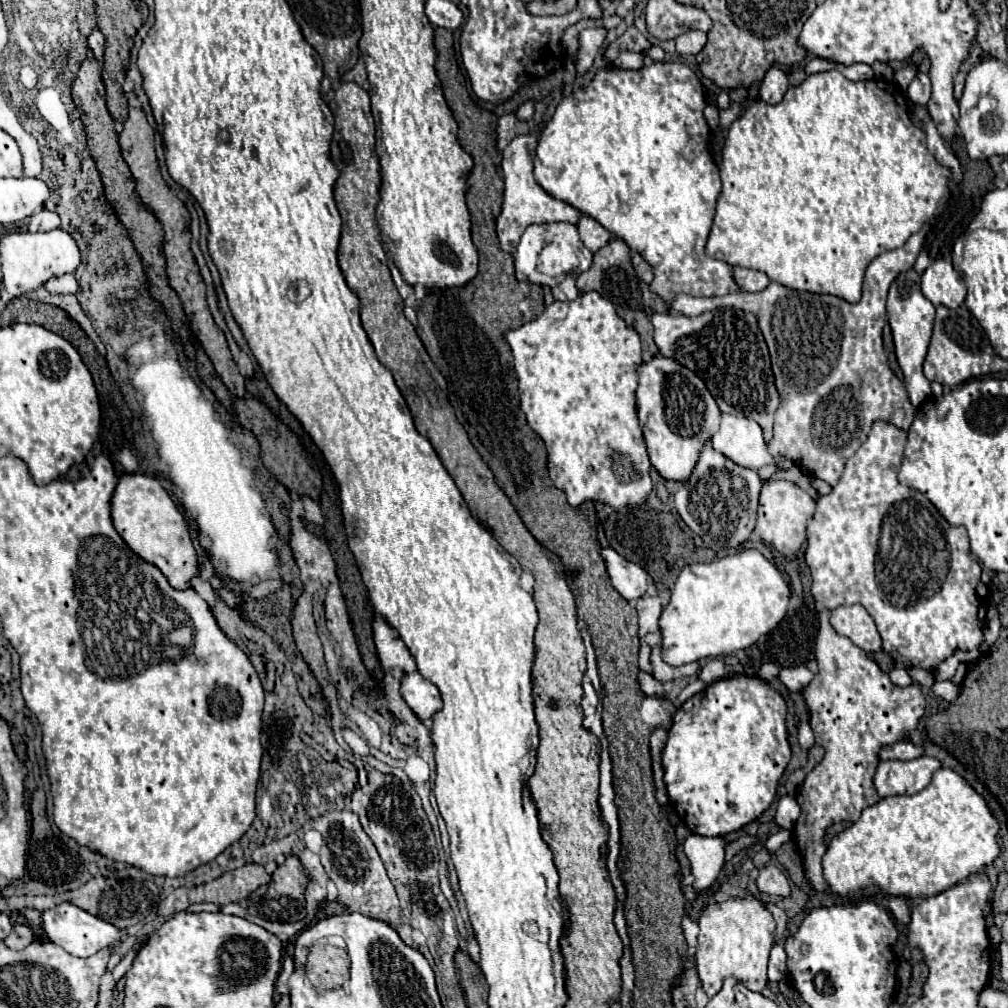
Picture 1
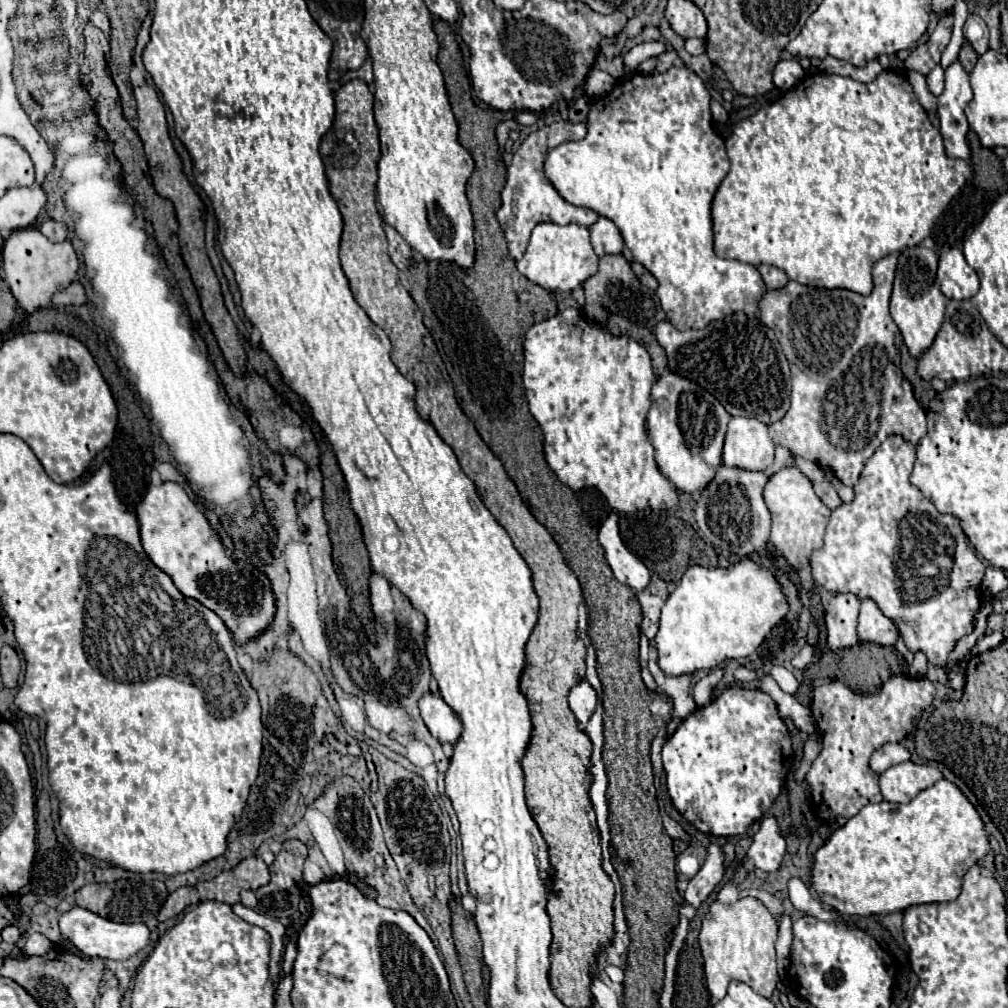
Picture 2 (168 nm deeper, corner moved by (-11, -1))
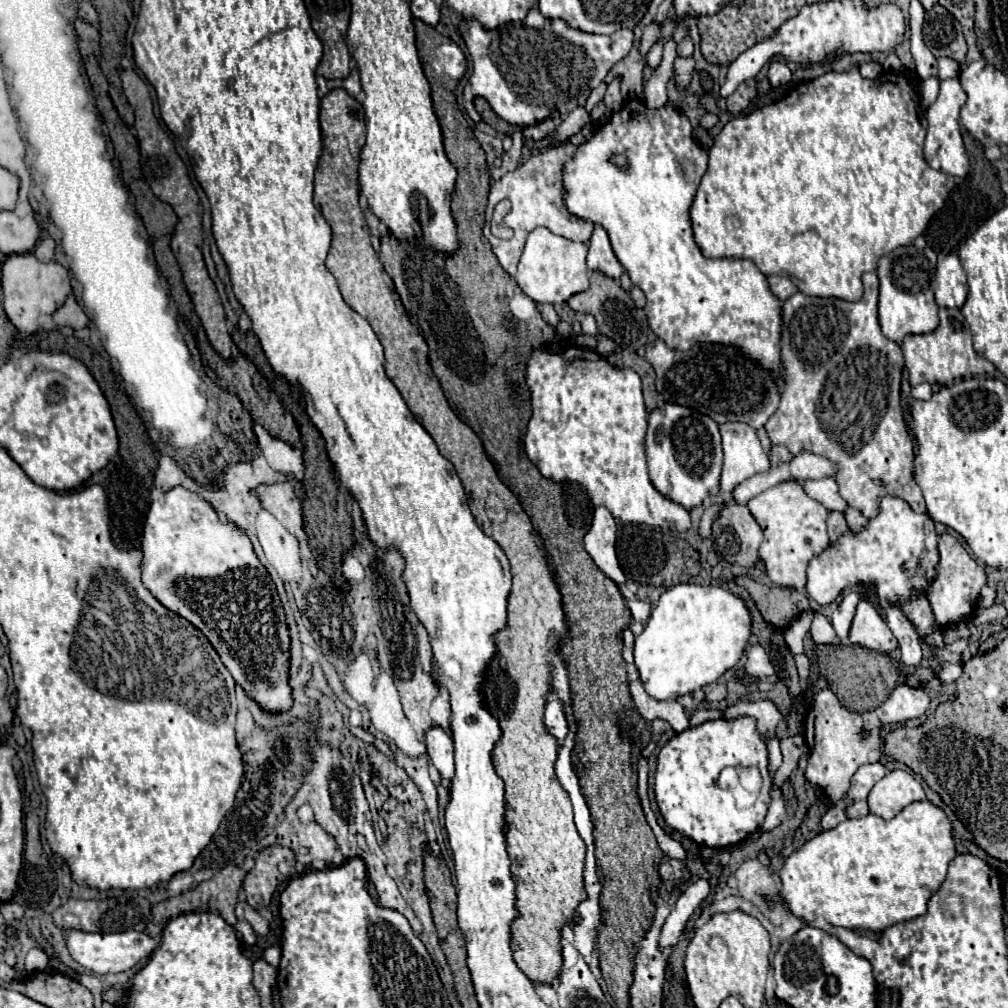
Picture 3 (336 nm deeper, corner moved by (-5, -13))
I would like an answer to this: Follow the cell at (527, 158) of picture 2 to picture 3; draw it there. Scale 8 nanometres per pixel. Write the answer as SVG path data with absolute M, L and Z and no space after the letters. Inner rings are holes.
M564 142L558 148L546 148L546 152L530 156L520 168L516 168L514 172L508 172L506 176L502 176L498 182L494 182L490 186L490 196L488 196L490 208L496 202L500 202L502 198L508 198L512 202L512 210L504 216L504 226L510 226L514 230L514 238L512 240L500 240L500 238L492 236L492 232L484 230L484 236L492 244L492 250L498 258L498 262L502 264L502 268L510 276L516 274L516 266L518 266L518 260L520 260L520 254L524 250L528 234L538 226L548 226L554 234L564 236L564 238L574 240L574 242L586 244L590 240L590 236L594 232L594 224L570 214L564 206L562 170L564 170L564 164L574 156L574 152L576 152L576 146L572 146L570 142Z

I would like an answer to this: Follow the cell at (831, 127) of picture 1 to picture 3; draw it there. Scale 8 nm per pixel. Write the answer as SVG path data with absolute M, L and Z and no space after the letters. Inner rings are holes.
M852 66L848 72L828 72L822 74L810 82L804 82L796 86L786 98L766 104L762 108L756 108L748 116L732 118L718 138L714 138L712 148L708 150L708 170L700 180L700 186L696 190L696 196L692 200L690 208L690 222L694 240L700 246L702 254L708 258L750 258L756 262L762 274L788 274L790 280L798 286L800 292L808 296L822 296L822 298L840 298L848 302L856 302L862 298L862 280L860 276L868 270L876 270L876 262L880 256L886 256L898 246L908 246L916 236L920 236L930 222L930 218L944 206L951 191L955 187L952 176L932 170L924 156L924 138L926 130L922 128L918 120L916 110L916 92L908 84L908 80L902 74L896 72L884 72L876 80L866 80L860 76L858 66Z

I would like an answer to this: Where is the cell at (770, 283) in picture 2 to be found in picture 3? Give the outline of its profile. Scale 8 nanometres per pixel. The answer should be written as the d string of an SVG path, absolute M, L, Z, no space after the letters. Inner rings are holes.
M768 276L768 282L770 282L772 292L780 300L788 300L790 296L794 296L798 292L798 288L794 286L794 282L788 276Z

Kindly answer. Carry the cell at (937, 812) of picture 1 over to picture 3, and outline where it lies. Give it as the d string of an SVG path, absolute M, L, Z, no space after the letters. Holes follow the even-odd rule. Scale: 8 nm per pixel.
M926 800L912 802L888 822L868 814L864 818L844 820L836 828L824 830L804 842L784 860L780 870L780 896L788 910L806 924L812 924L816 918L824 918L832 926L882 932L892 924L918 918L926 912L928 898L944 882L948 864L954 856L956 844L946 814Z

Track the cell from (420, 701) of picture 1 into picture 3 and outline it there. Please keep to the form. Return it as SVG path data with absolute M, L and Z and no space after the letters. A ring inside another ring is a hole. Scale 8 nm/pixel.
M434 726L426 732L426 752L430 762L440 772L444 782L450 782L454 776L454 752L452 752L452 738L444 732L444 728Z

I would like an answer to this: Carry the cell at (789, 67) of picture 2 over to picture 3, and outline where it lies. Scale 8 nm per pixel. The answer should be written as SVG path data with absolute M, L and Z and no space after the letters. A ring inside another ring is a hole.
M770 62L770 68L768 68L768 80L770 84L776 88L776 86L782 86L782 84L788 84L790 82L790 68L786 62Z

